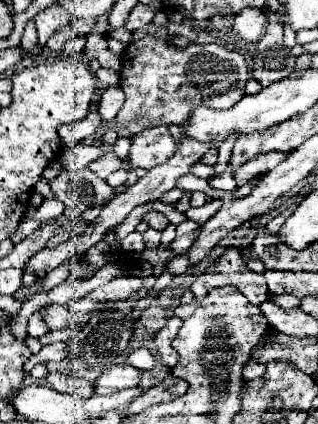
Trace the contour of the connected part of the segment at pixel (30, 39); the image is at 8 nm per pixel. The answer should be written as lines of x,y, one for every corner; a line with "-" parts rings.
29,20
25,24
25,34
21,38
21,48
29,48
29,56
35,52
35,46
37,46
37,30
35,30
35,22

